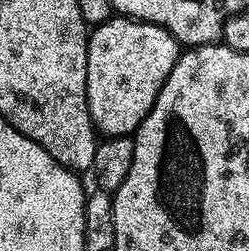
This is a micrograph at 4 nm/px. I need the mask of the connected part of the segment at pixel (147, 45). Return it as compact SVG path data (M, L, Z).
M112 17L98 24L87 37L87 104L96 132L103 137L134 136L141 121L145 121L149 109L153 109L157 93L161 93L161 85L165 85L180 54L181 44L164 27L126 17Z

